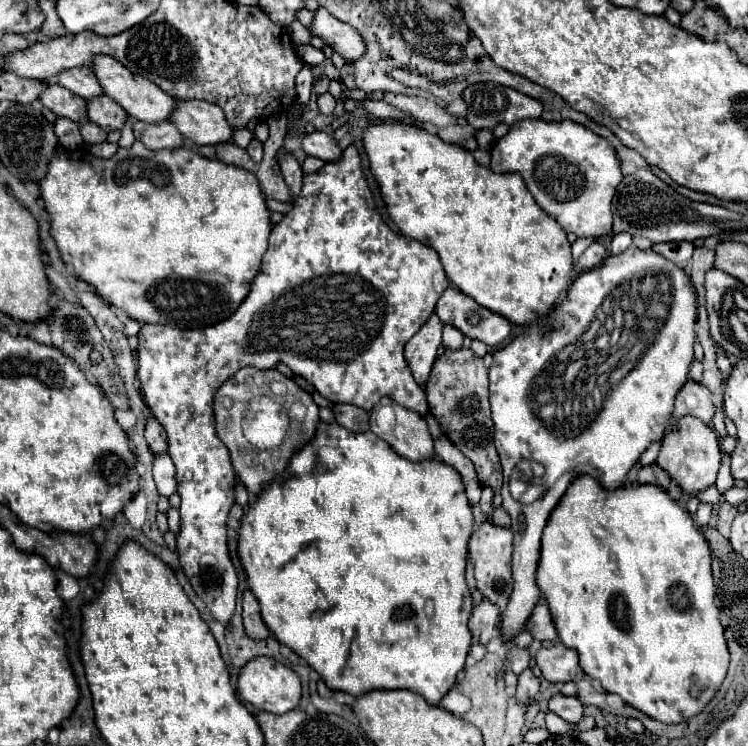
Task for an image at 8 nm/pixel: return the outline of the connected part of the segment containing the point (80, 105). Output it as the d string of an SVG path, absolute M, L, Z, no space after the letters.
M49 85L43 91L41 103L57 117L67 117L75 123L79 123L87 115L87 101L61 85Z

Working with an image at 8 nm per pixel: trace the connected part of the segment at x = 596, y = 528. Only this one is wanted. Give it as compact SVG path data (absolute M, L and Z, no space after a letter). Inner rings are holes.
M577 477L573 485L567 489L565 497L561 499L559 507L555 507L541 541L541 561L537 567L537 585L543 593L543 597L549 603L559 639L563 645L577 649L579 653L579 665L581 669L597 679L607 693L619 695L625 703L639 709L641 713L663 721L667 725L677 725L689 717L695 717L705 709L705 705L715 697L717 689L721 687L727 667L729 667L729 651L725 641L725 629L719 619L719 609L715 605L715 581L711 575L711 551L707 545L707 539L693 523L691 515L679 507L675 501L671 501L669 493L659 489L657 485L639 485L639 487L621 487L615 491L605 491L593 477Z

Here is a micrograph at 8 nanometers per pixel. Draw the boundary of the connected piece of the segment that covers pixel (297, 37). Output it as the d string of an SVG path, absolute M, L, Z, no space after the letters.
M293 21L291 27L289 27L289 31L291 31L293 41L295 41L297 45L309 45L309 41L311 41L311 33L309 33L299 21Z

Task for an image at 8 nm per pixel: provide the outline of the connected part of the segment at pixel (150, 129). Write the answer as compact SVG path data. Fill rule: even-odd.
M165 121L161 125L151 125L151 123L135 123L133 125L137 141L141 141L147 149L151 151L161 151L161 149L179 149L183 147L183 135L179 129L171 123Z

